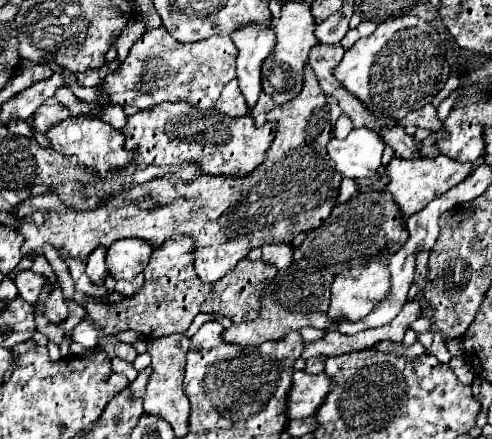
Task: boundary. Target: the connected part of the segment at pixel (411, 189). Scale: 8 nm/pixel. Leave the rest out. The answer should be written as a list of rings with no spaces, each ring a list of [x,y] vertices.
[[[394,157],[388,165],[386,165],[386,173],[390,177],[390,183],[384,187],[384,191],[390,191],[390,195],[394,197],[394,201],[398,203],[400,211],[410,217],[412,213],[424,209],[434,197],[446,193],[448,189],[452,189],[454,185],[462,183],[472,171],[472,165],[464,165],[458,163],[450,157],[436,157],[436,159],[400,159]]]

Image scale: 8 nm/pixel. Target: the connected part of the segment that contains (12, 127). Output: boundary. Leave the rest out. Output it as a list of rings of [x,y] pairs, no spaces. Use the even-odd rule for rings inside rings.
[[[10,119],[6,127],[8,127],[8,131],[10,131],[10,133],[16,133],[16,135],[24,135],[24,137],[32,137],[30,125],[28,125],[26,121],[18,121],[18,119]]]

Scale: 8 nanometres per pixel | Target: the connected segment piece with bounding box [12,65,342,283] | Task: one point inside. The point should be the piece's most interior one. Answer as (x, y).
(294, 190)

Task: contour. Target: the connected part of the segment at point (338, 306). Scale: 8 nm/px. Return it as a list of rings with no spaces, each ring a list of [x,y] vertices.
[[[370,261],[370,265],[360,265],[360,267],[342,271],[342,275],[336,275],[332,281],[332,297],[330,297],[328,317],[336,325],[342,321],[356,323],[360,319],[364,319],[380,299],[384,299],[388,289],[390,289],[390,273],[388,273],[388,267],[380,261]]]

